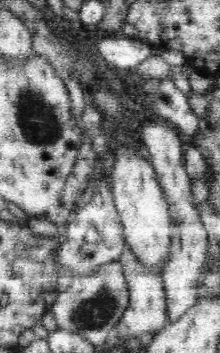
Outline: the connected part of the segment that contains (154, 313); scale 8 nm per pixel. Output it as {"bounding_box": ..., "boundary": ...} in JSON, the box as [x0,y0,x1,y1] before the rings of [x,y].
{"bounding_box":[112,249,168,337],"boundary":[[[124,249],[119,261],[125,271],[130,302],[121,322],[113,329],[112,334],[118,335],[118,337],[138,337],[144,333],[156,334],[168,322],[166,319],[167,304],[163,275],[150,271],[150,267],[140,263],[138,257],[128,249]]]}

